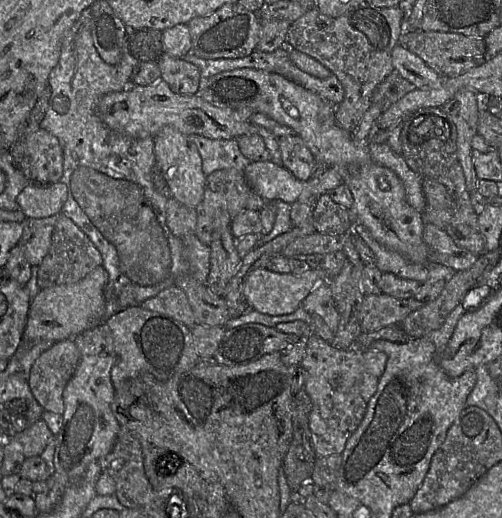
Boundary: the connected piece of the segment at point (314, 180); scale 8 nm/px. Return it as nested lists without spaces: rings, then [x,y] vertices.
[[[271,161],[251,162],[244,169],[244,176],[253,193],[261,196],[267,202],[283,201],[293,204],[297,200],[310,201],[314,197],[328,193],[330,190],[343,184],[343,178],[338,167],[328,167],[322,174],[312,176],[307,181],[297,179],[282,165],[276,165]]]

